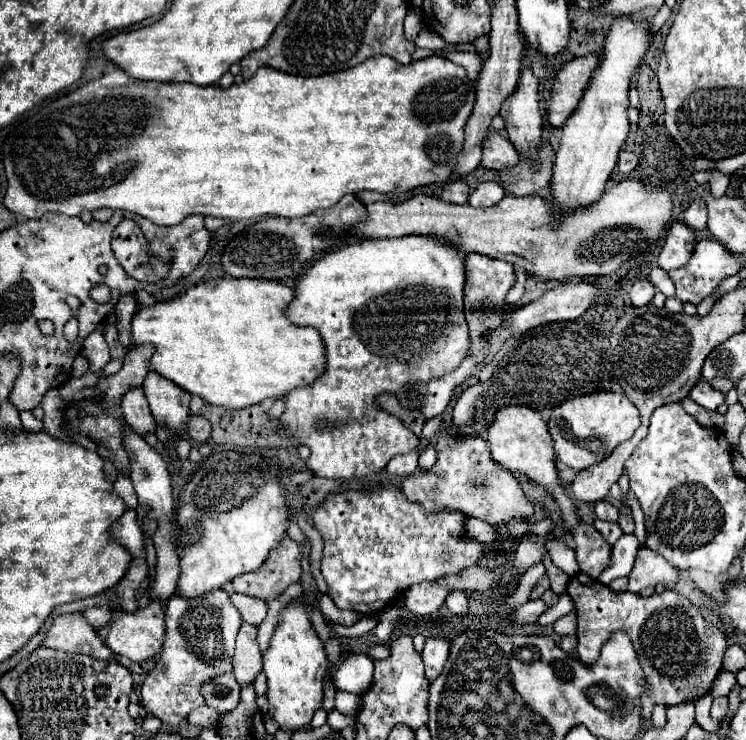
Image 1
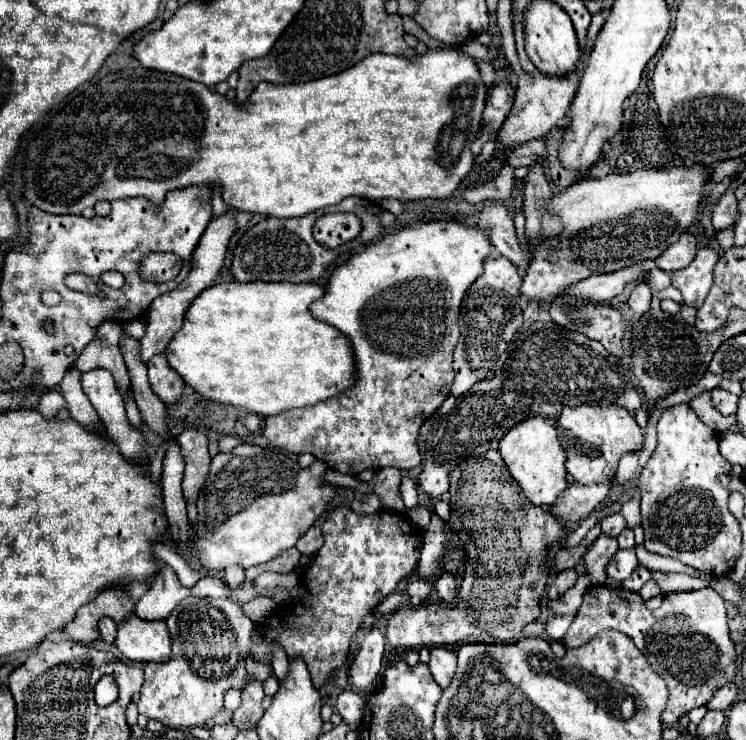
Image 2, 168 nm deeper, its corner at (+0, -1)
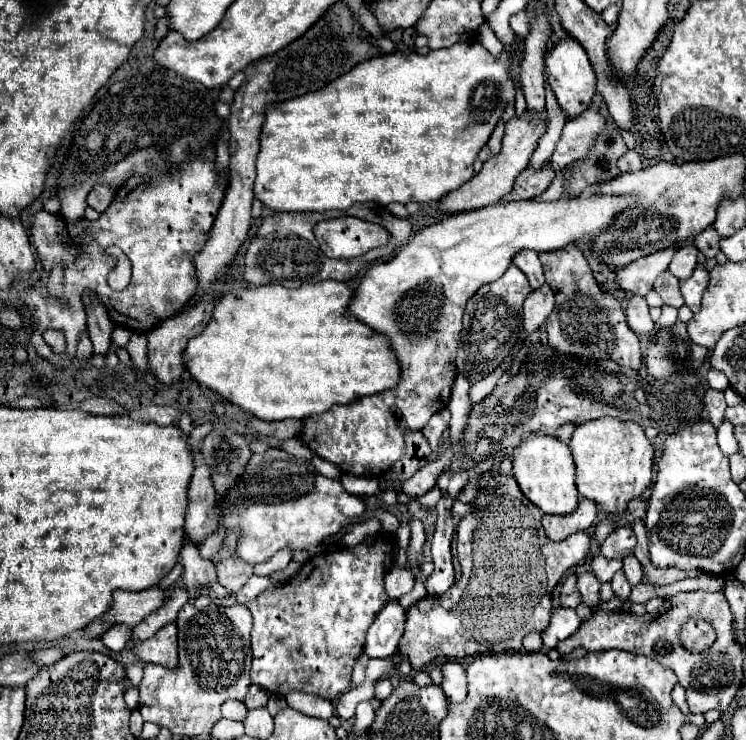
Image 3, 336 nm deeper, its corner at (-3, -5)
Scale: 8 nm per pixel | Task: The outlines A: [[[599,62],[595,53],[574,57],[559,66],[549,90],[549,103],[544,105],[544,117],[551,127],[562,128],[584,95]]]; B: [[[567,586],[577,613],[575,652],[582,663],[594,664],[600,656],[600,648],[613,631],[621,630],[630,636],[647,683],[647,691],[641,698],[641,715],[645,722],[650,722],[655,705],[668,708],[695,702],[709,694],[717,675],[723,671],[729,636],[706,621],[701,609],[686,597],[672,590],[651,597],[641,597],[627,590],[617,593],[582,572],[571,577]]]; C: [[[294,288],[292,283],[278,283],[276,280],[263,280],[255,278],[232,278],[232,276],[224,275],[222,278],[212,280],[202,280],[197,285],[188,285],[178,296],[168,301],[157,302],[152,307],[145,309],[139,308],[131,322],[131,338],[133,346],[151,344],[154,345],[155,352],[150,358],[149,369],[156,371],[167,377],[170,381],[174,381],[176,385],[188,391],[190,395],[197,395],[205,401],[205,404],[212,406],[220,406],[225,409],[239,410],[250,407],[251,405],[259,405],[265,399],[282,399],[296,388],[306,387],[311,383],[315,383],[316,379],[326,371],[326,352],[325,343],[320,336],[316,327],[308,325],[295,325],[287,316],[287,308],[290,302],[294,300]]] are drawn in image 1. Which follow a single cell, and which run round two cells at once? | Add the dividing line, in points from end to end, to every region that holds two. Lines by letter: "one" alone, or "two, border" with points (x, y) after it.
A: one
B: one
C: one

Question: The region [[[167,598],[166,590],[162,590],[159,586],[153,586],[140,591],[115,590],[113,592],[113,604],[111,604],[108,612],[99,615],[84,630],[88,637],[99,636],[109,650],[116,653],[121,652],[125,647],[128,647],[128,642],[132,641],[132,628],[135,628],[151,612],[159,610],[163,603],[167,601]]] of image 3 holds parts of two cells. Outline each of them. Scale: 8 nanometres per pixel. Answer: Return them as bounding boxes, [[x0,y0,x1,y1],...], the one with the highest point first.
[[84,586,167,637],[100,624,132,653]]

